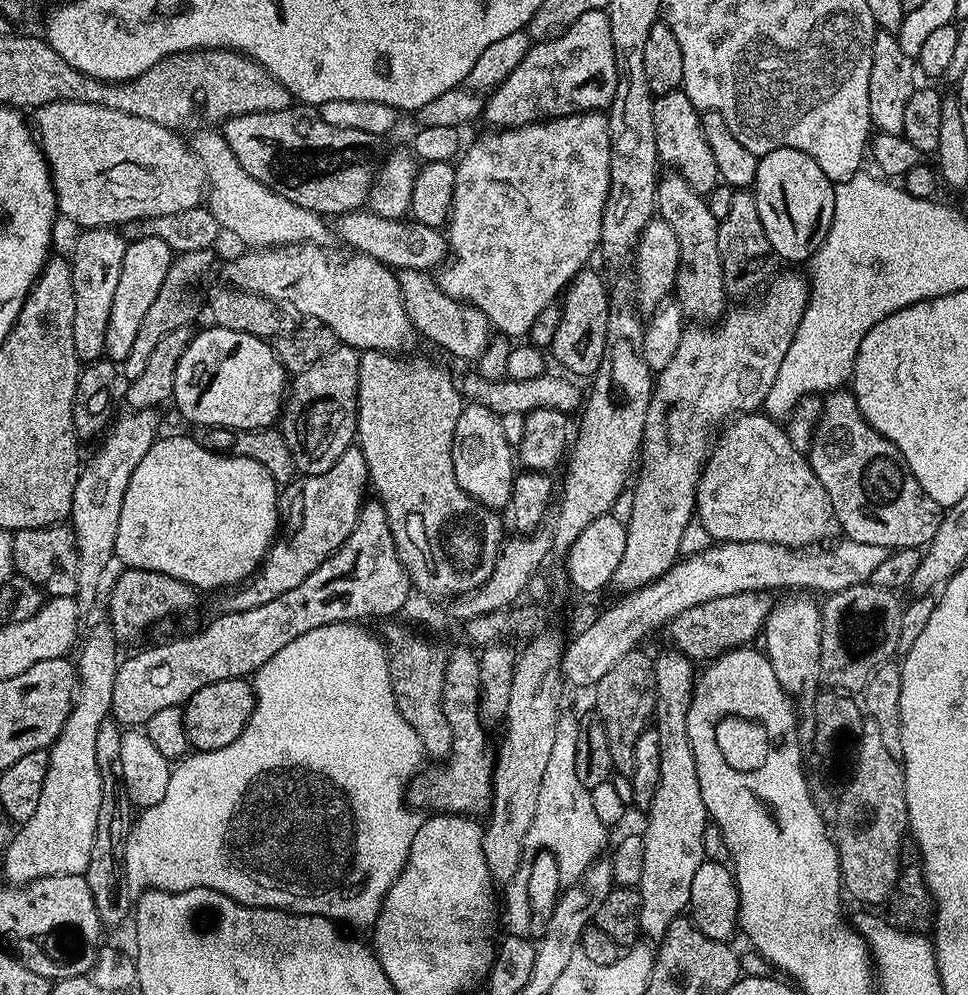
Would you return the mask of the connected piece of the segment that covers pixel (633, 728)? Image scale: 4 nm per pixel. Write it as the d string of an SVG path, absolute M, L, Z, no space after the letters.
M644 650L626 654L611 670L606 670L603 678L594 686L598 719L606 730L606 742L610 746L613 769L619 775L631 776L634 770L634 744L638 734L653 723L656 714L656 665L653 657Z

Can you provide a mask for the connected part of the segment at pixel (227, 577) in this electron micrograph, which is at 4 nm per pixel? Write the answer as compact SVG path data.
M161 435L146 450L142 462L138 462L134 474L130 474L130 486L126 486L126 498L122 498L122 515L118 517L118 538L116 539L115 559L121 560L124 568L137 568L138 570L154 570L162 574L170 574L170 578L178 578L186 582L193 590L200 588L224 588L231 589L239 586L259 569L264 562L264 555L276 538L278 525L280 524L280 510L278 507L278 485L276 479L266 470L266 466L258 466L250 458L238 458L237 456L221 456L218 452L206 450L189 436L164 436Z

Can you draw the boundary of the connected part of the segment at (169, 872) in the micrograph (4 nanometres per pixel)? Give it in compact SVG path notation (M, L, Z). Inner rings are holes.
M341 622L318 626L302 638L294 638L266 666L254 674L254 695L256 708L250 722L222 750L213 752L193 751L173 767L170 786L158 806L150 806L139 813L136 825L128 832L128 841L122 844L122 876L136 890L157 892L185 892L191 888L209 888L234 898L234 902L251 908L277 908L283 912L297 912L299 916L325 916L341 925L371 930L376 927L376 919L384 905L390 886L400 877L406 866L414 834L418 834L422 823L419 811L406 803L406 789L413 776L421 771L420 759L426 753L418 734L410 727L410 722L402 718L394 702L394 690L390 686L388 653L383 643L379 644L366 629L356 622Z

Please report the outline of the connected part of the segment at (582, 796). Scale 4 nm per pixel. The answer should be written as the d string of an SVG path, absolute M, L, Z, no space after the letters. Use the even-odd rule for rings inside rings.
M568 714L561 715L560 721L556 723L556 741L553 748L550 749L550 762L546 762L546 774L542 774L542 790L538 790L538 810L534 814L534 822L530 826L530 834L526 834L524 843L525 853L537 854L543 851L549 852L558 862L561 881L577 882L583 877L583 874L596 860L601 859L604 847L607 849L608 836L610 830L598 818L598 813L594 810L594 805L590 803L590 791L578 782L576 773L576 754L575 751L568 750L564 752L564 744L574 746L578 742L578 734L581 725L576 724L576 720Z

